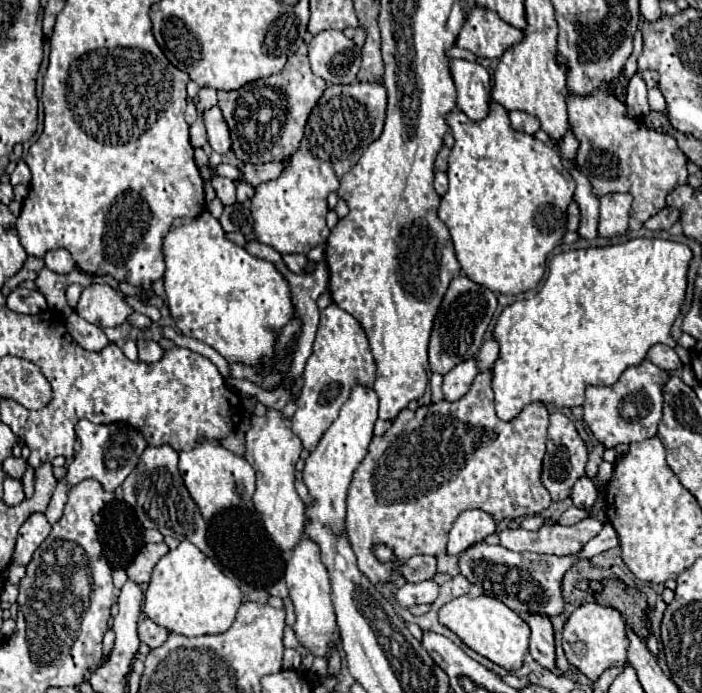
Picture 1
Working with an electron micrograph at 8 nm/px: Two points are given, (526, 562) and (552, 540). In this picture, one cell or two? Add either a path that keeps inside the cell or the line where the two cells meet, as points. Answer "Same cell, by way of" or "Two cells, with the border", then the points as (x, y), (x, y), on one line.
Two cells, with the border (500, 544), (502, 547), (515, 552), (531, 551), (534, 553), (557, 555), (558, 557), (577, 555), (582, 551), (584, 545), (602, 530), (603, 523)

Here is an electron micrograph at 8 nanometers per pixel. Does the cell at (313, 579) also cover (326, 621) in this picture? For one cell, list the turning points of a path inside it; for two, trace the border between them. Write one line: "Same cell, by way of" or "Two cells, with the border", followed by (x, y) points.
Same cell, by way of (315, 600)

